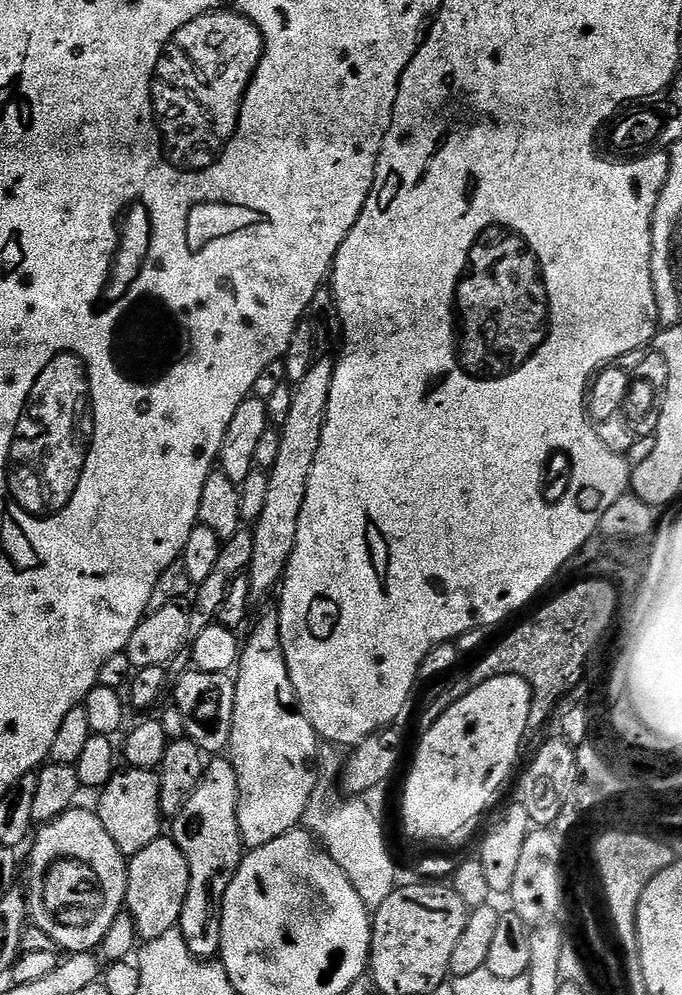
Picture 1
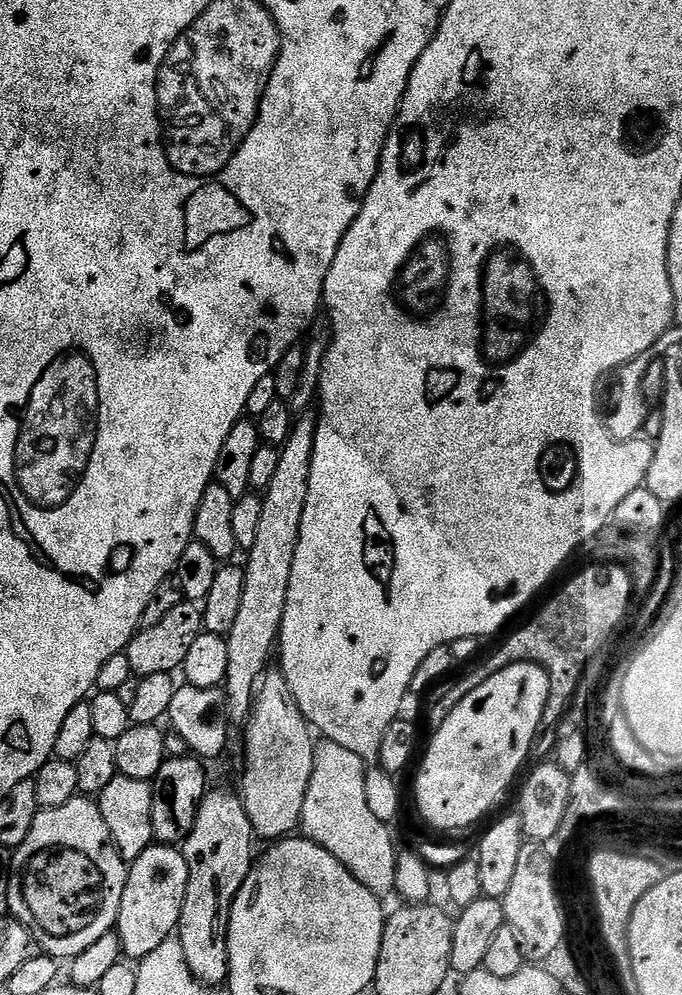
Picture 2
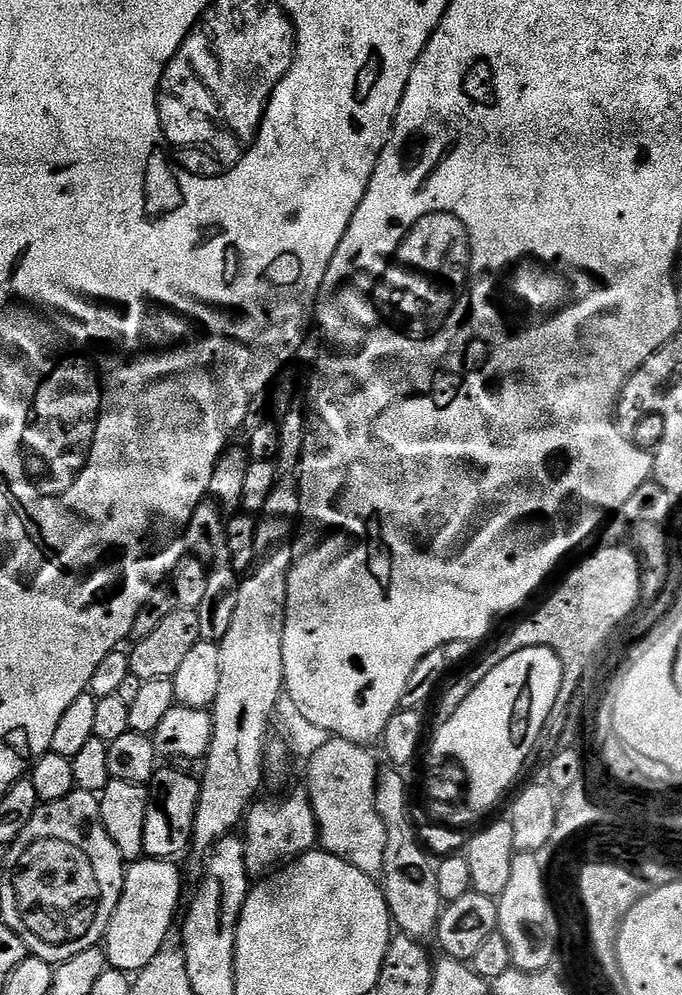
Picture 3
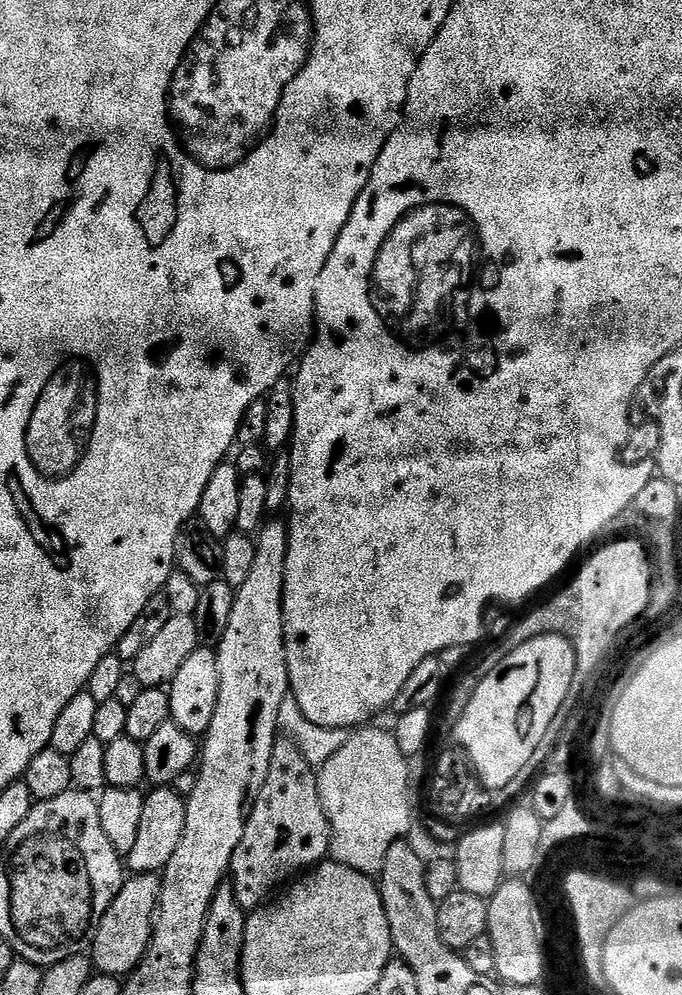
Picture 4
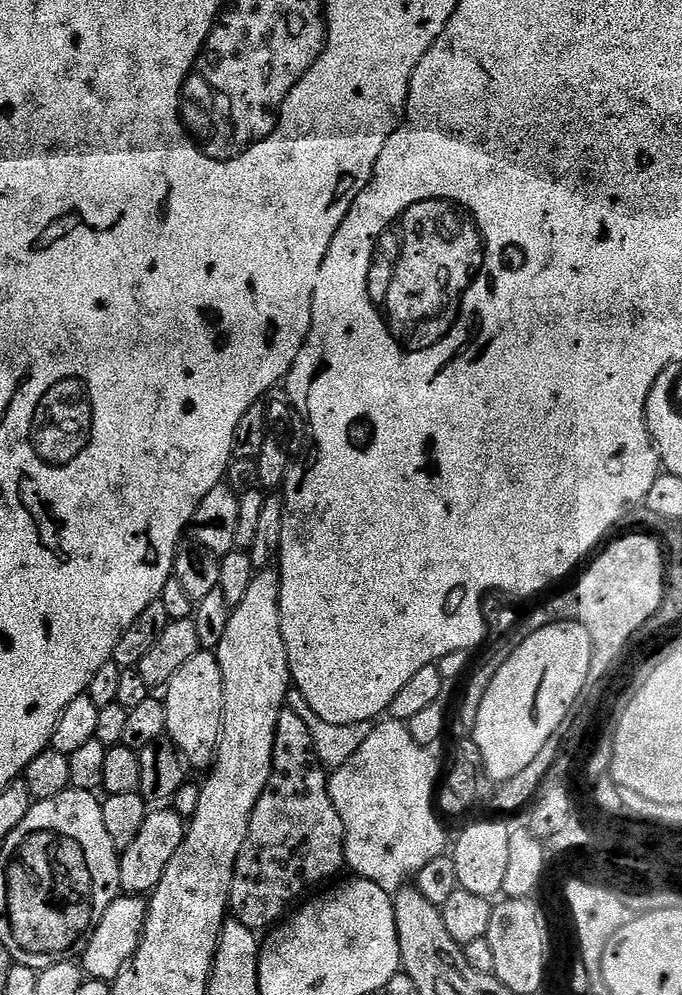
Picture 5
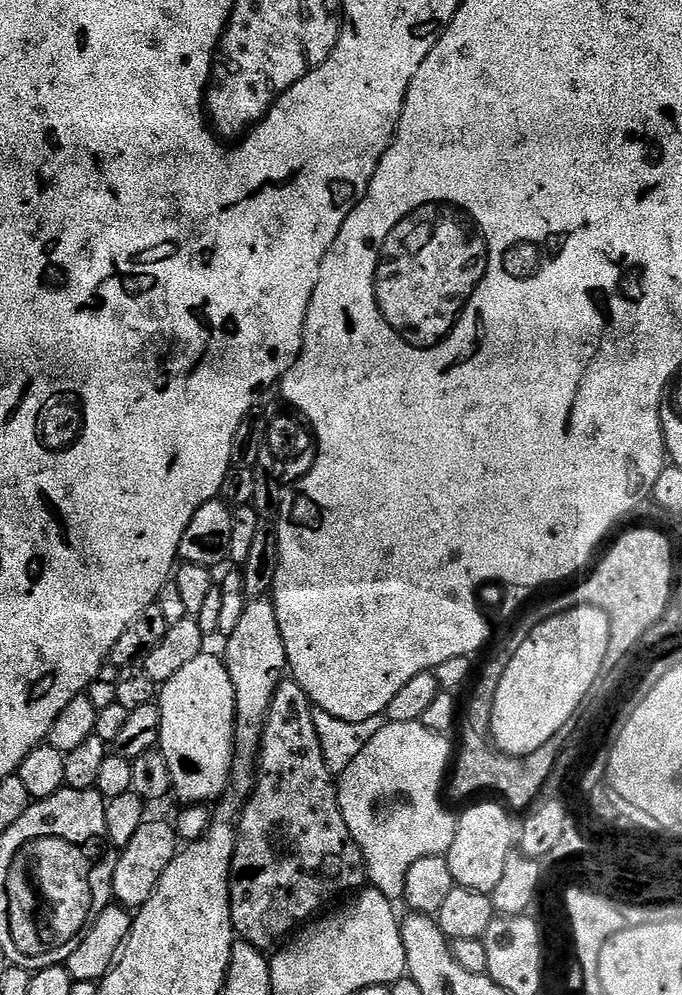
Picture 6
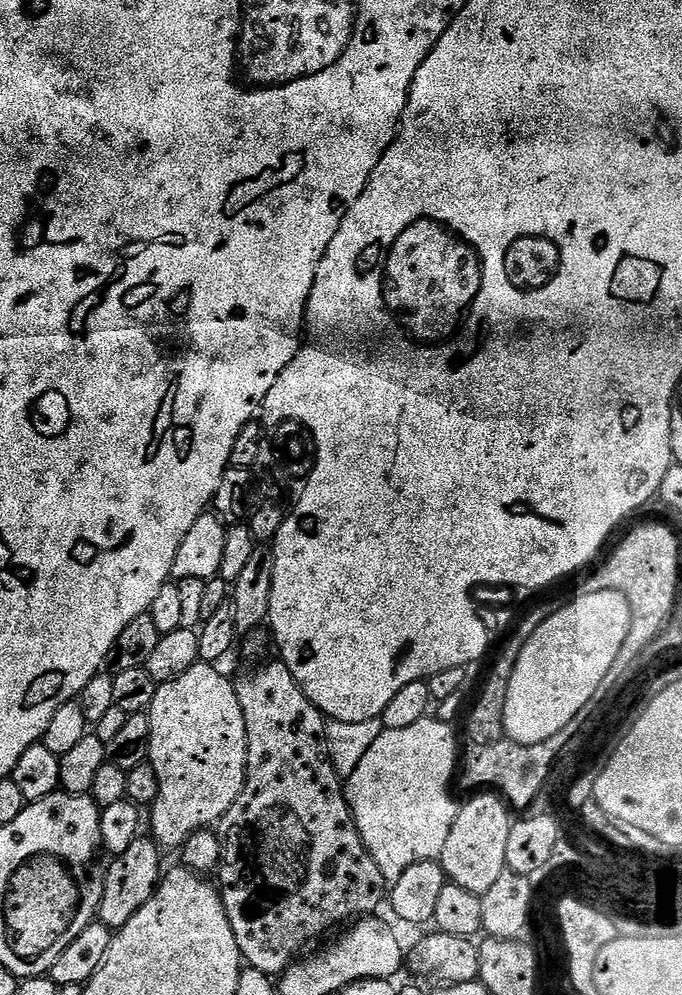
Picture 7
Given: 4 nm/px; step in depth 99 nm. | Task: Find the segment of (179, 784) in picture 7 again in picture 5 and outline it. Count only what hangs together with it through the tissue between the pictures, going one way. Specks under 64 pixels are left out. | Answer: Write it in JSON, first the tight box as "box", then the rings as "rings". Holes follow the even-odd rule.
{"box":[162,651,224,770],"rings":[[[200,651],[174,674],[162,696],[166,710],[167,739],[176,743],[181,757],[189,765],[208,770],[213,767],[220,745],[220,731],[224,725],[224,691],[222,670],[215,651]],[[168,692],[168,693],[167,693]],[[192,763],[192,764],[191,764]]]}

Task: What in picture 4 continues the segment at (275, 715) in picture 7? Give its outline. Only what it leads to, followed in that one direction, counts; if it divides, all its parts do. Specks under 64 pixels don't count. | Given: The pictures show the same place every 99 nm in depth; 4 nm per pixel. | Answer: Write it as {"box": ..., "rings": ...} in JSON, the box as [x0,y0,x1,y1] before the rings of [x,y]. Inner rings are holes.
{"box":[230,735,332,910],"rings":[[[281,735],[270,753],[270,774],[250,810],[242,842],[234,850],[230,882],[238,902],[245,910],[264,907],[279,884],[287,885],[305,870],[327,861],[331,851],[332,823],[322,806],[317,769],[303,756],[298,742]]]}

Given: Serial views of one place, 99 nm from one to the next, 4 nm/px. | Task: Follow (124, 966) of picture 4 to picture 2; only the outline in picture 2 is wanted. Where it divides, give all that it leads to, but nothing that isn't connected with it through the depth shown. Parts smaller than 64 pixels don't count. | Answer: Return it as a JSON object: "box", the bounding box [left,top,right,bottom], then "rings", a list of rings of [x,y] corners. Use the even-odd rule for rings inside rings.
{"box":[114,844,189,962],"rings":[[[156,844],[131,861],[114,929],[120,939],[121,953],[129,961],[143,962],[147,956],[154,954],[154,950],[158,950],[158,946],[162,946],[162,942],[173,939],[180,926],[182,902],[186,902],[186,882],[189,878],[186,858],[176,846]]]}

